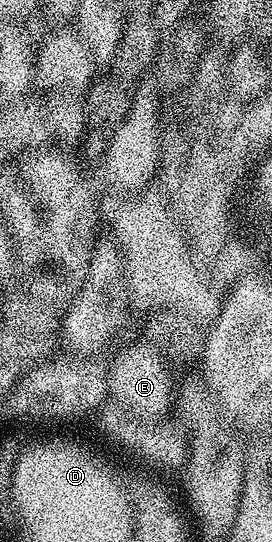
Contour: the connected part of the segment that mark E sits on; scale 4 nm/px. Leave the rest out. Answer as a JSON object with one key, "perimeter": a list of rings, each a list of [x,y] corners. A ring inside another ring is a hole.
{"perimeter":[[[143,342],[144,344],[128,344],[116,357],[112,360],[112,365],[107,365],[108,374],[108,395],[115,403],[119,404],[132,416],[139,416],[142,420],[159,421],[161,418],[169,415],[170,409],[174,404],[174,384],[172,388],[172,376],[170,365],[163,352],[151,342]]]}

